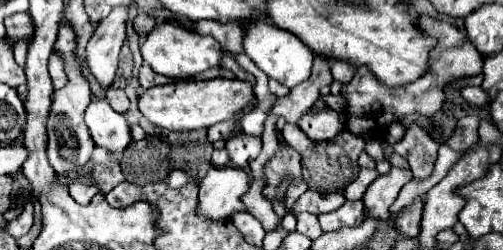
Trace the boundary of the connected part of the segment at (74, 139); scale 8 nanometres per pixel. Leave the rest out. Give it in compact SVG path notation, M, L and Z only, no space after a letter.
M63 22L59 28L59 38L55 42L55 50L61 52L65 56L65 72L69 76L69 86L55 90L53 92L53 104L51 104L51 112L49 112L49 120L47 120L47 156L49 156L49 164L51 168L55 168L55 172L73 172L73 168L83 168L89 158L91 152L95 148L89 130L83 122L83 112L91 102L91 90L89 84L85 82L85 78L81 76L79 64L75 60L75 34L73 30Z

